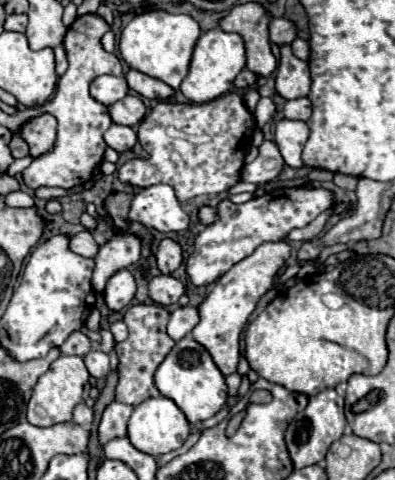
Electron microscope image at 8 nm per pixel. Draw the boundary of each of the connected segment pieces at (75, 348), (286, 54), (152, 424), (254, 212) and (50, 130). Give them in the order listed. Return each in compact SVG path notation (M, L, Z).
M73 332L65 344L61 346L63 354L75 354L75 356L85 356L93 348L93 342L85 336L85 332Z
M281 46L281 60L275 78L275 90L285 100L303 98L309 94L311 76L309 64L291 54L291 46Z
M165 396L149 398L149 400L141 402L139 406L135 406L135 410L129 418L127 436L137 450L141 450L145 454L151 454L151 456L159 456L159 454L179 450L183 446L183 442L189 436L189 422L173 400L169 400Z
M279 188L245 204L233 204L229 198L223 198L217 204L219 220L195 238L195 250L187 260L189 280L195 286L209 286L217 282L217 278L221 278L235 262L249 256L259 244L285 240L293 228L305 228L311 220L335 204L337 196L327 188Z
M41 114L35 118L29 118L21 126L21 136L29 144L29 156L37 158L45 152L53 150L53 144L57 140L57 120L51 114Z

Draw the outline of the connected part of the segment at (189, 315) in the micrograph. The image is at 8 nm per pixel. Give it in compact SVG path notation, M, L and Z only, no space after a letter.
M179 306L171 312L169 324L167 324L167 334L177 342L183 336L191 334L191 330L197 326L199 322L199 312L193 306Z

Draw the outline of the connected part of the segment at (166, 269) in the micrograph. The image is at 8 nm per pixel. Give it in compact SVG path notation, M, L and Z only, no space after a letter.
M163 240L157 246L157 254L155 256L157 256L157 266L159 266L159 272L161 274L171 274L183 262L183 250L173 240Z

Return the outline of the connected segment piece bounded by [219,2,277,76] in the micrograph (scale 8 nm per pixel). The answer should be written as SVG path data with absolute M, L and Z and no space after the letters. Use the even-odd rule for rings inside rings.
M259 2L237 4L221 22L221 30L235 32L245 40L247 68L255 74L269 76L277 68L277 60L269 42L271 14Z

